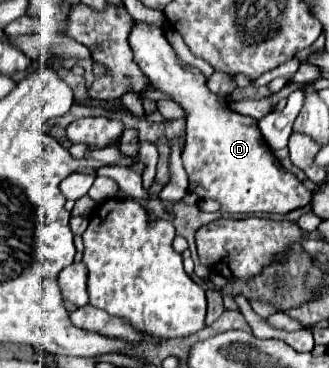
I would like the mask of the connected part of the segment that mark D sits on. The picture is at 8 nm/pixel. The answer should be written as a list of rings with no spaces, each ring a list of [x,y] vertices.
[[[135,22],[129,32],[129,46],[135,64],[151,84],[171,94],[185,108],[187,146],[183,150],[183,166],[189,176],[189,192],[195,192],[201,200],[213,198],[221,202],[221,212],[287,214],[311,204],[313,192],[297,176],[287,172],[261,142],[257,120],[227,110],[219,96],[207,92],[205,76],[177,58],[159,26]]]

